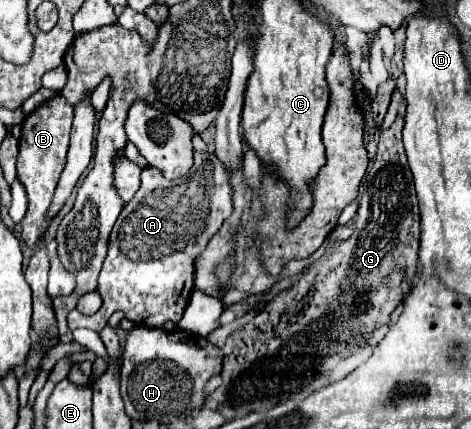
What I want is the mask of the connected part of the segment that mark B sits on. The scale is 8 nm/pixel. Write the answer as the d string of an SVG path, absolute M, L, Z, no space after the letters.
M55 94L53 98L45 100L37 110L33 110L21 124L17 178L25 186L29 198L27 214L21 220L21 238L27 246L35 246L41 238L41 228L49 226L49 220L45 220L45 212L49 212L49 204L53 200L53 188L57 188L61 168L65 168L65 152L69 148L71 122L73 122L73 106L65 100L63 94Z

